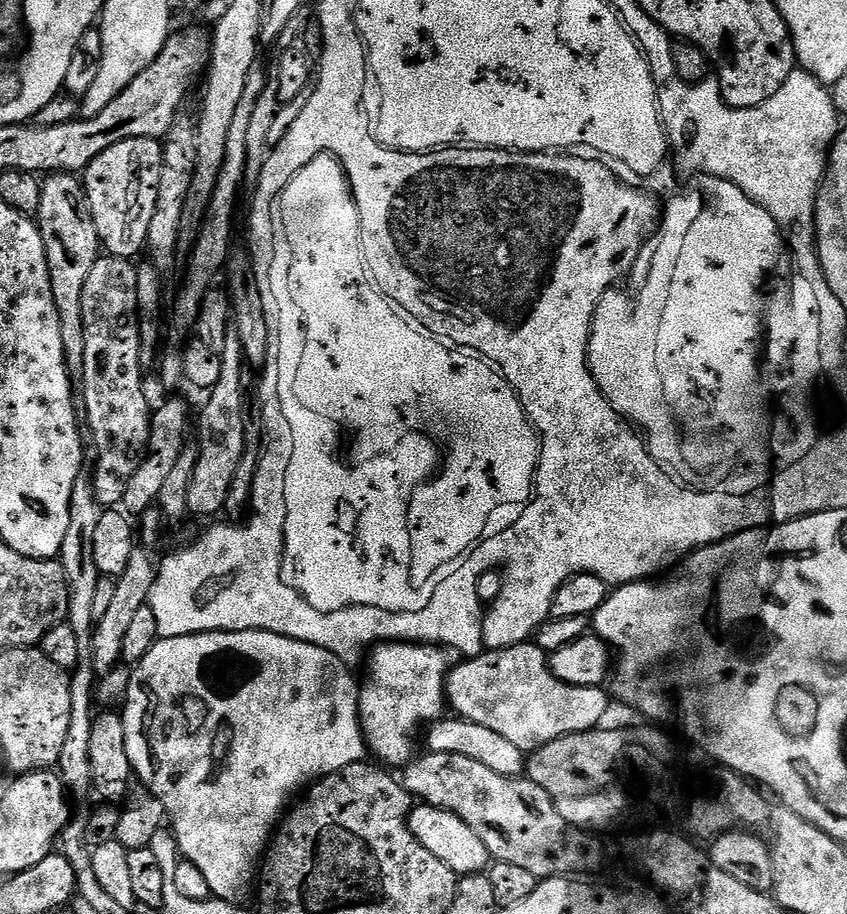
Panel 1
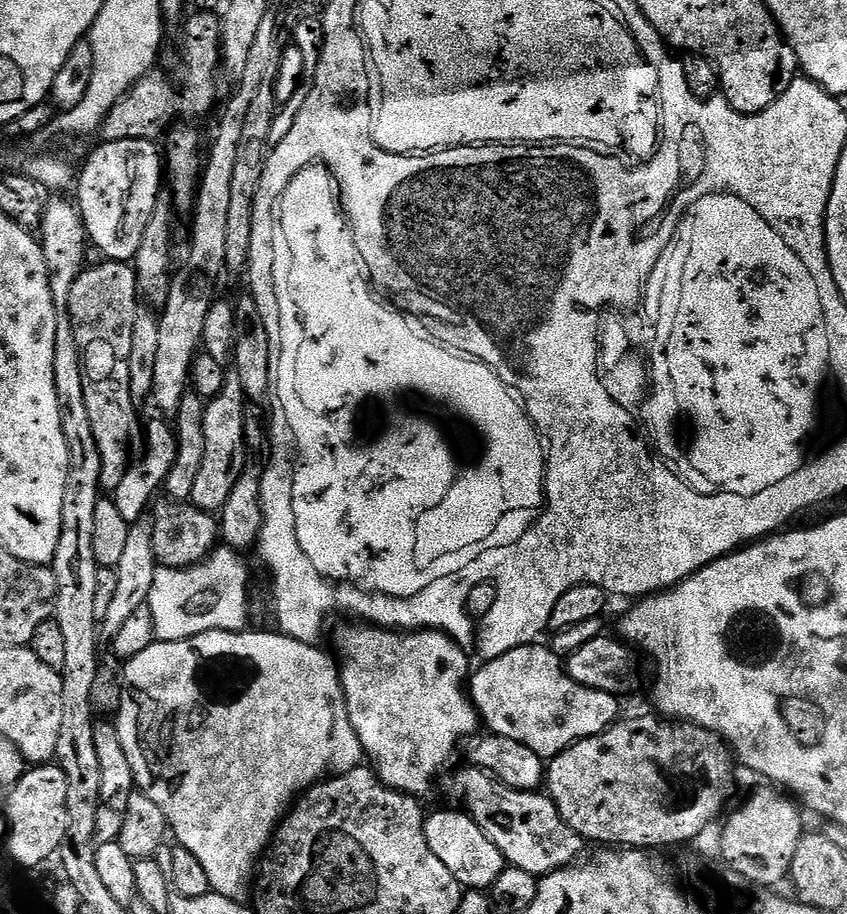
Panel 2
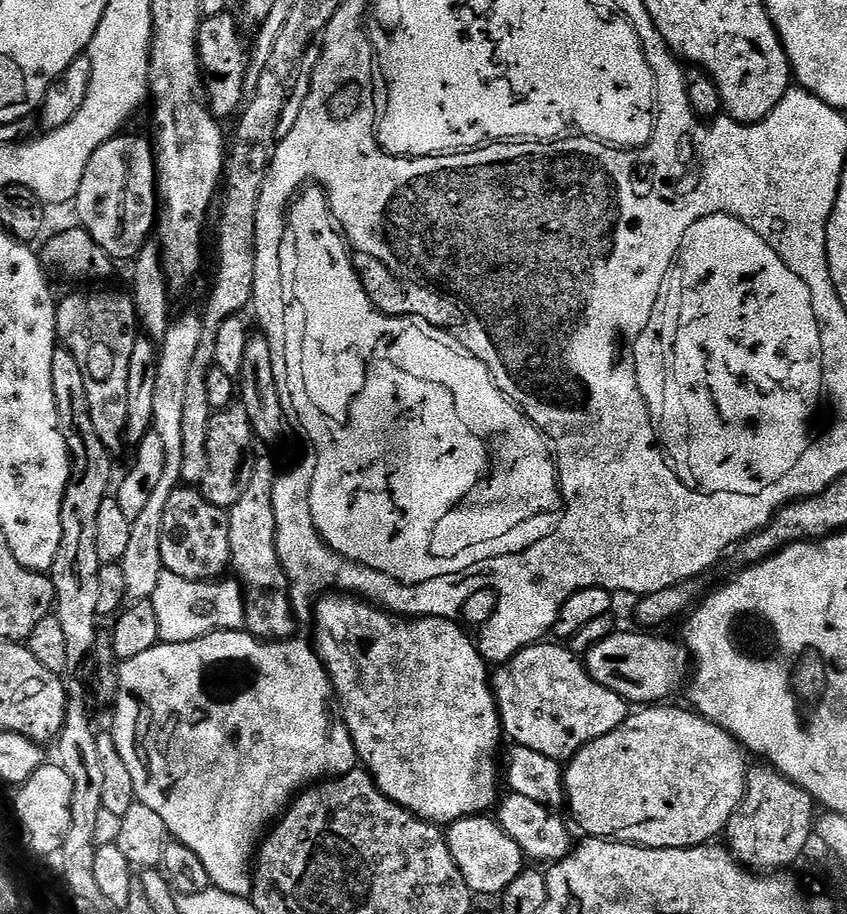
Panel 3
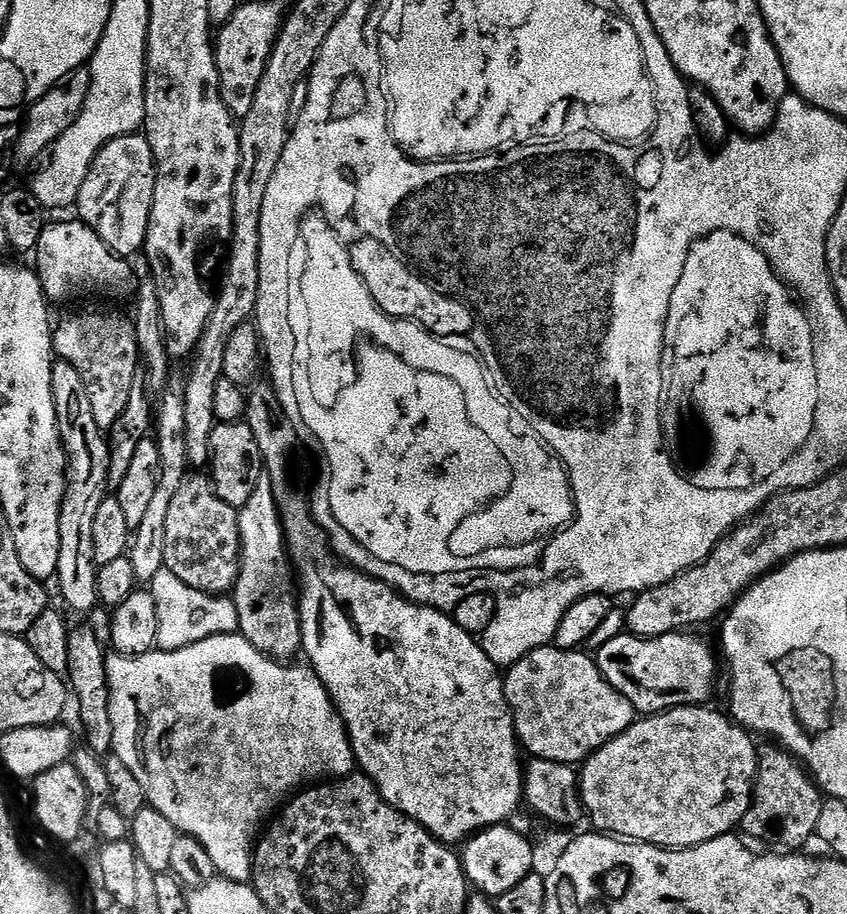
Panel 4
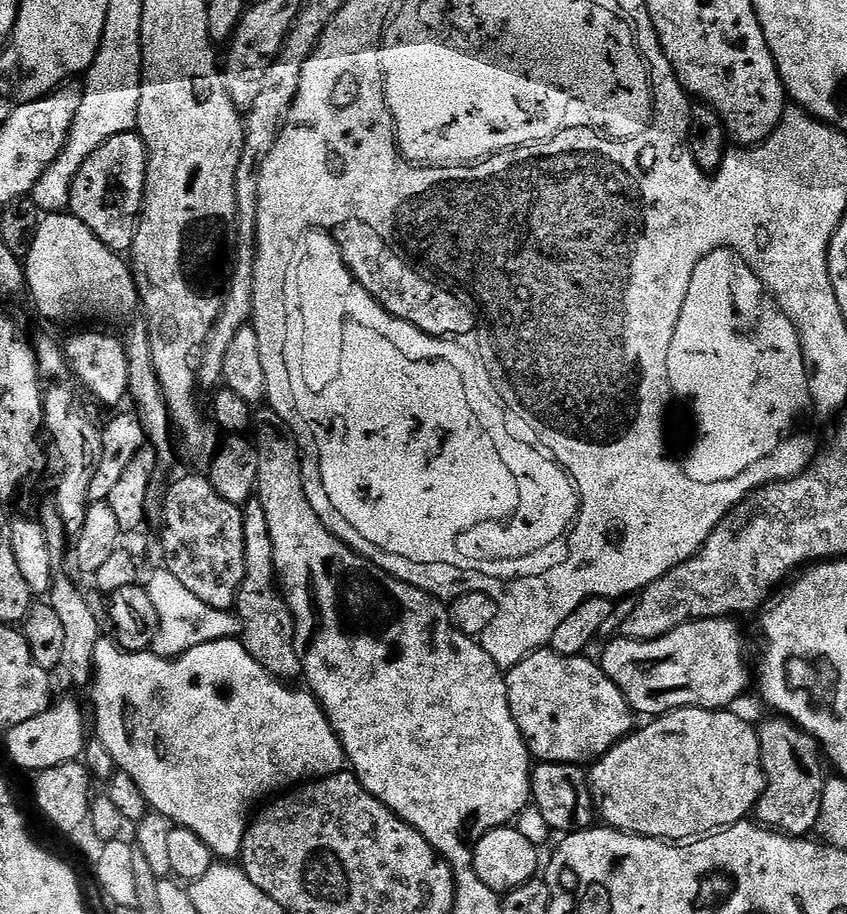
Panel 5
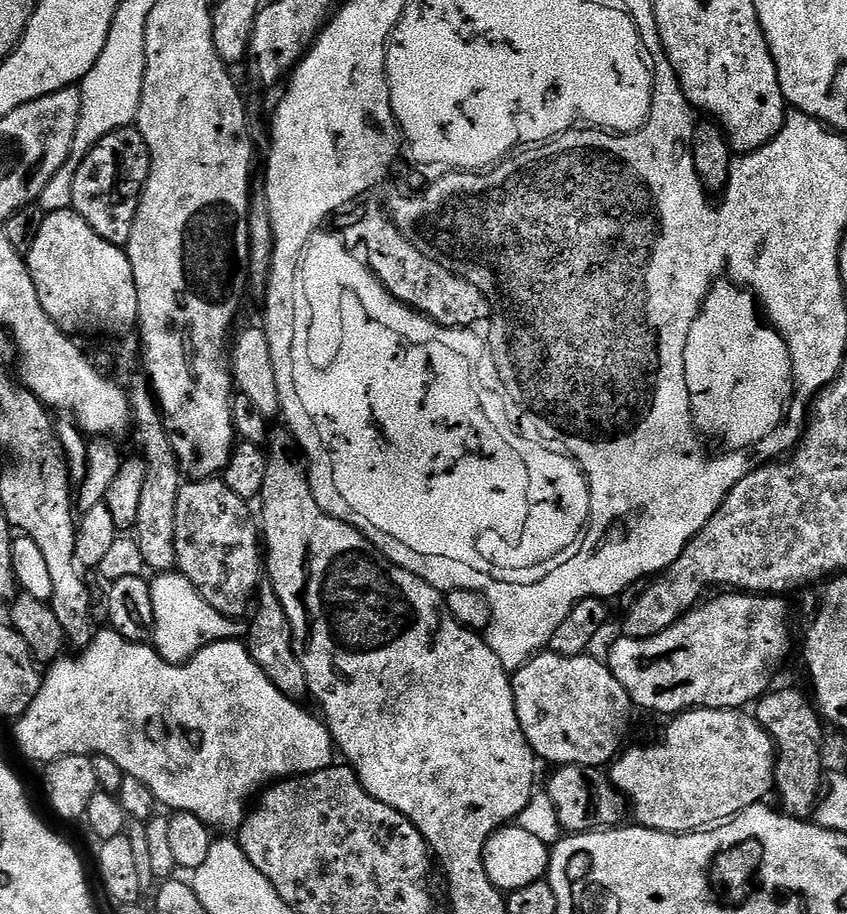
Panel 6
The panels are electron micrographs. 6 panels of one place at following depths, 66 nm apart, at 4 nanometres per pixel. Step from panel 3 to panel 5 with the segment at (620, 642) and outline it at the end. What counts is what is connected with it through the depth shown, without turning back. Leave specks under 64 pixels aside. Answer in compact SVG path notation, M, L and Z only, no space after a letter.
M727 616L692 620L657 640L609 643L602 667L622 690L633 713L648 716L644 718L664 716L679 708L727 709L754 680L744 657L744 636L734 621Z

